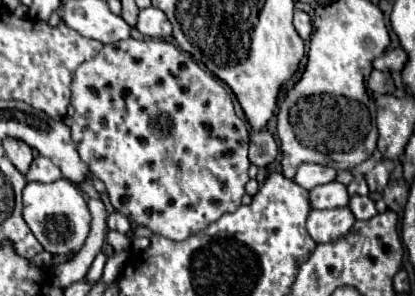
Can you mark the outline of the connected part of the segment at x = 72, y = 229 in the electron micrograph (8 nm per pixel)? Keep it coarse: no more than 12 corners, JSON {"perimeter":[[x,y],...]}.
{"perimeter":[[68,179],[28,183],[24,219],[52,255],[78,251],[90,213]]}

